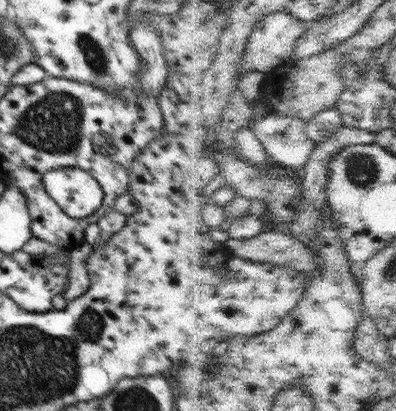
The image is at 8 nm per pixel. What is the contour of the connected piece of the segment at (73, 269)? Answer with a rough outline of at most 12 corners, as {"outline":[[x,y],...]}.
{"outline":[[87,242],[69,251],[68,284],[62,293],[73,300],[89,290]]}

